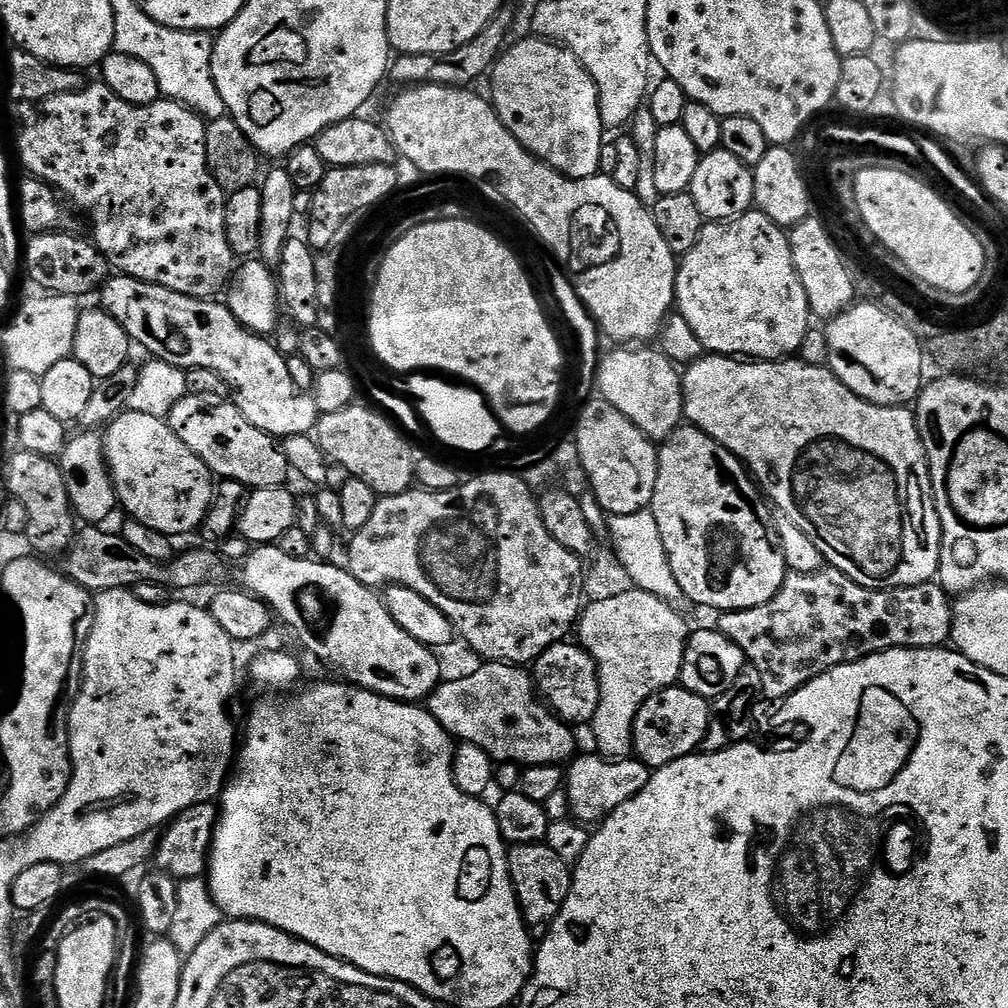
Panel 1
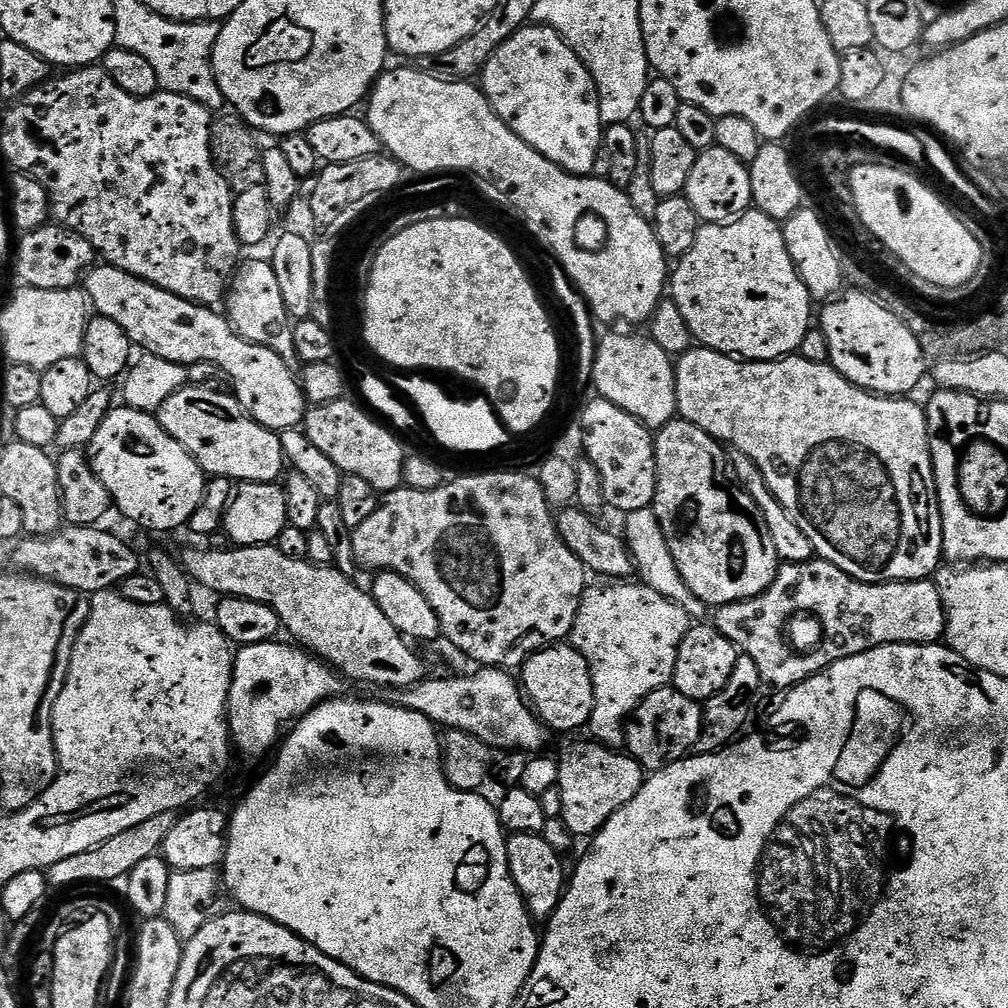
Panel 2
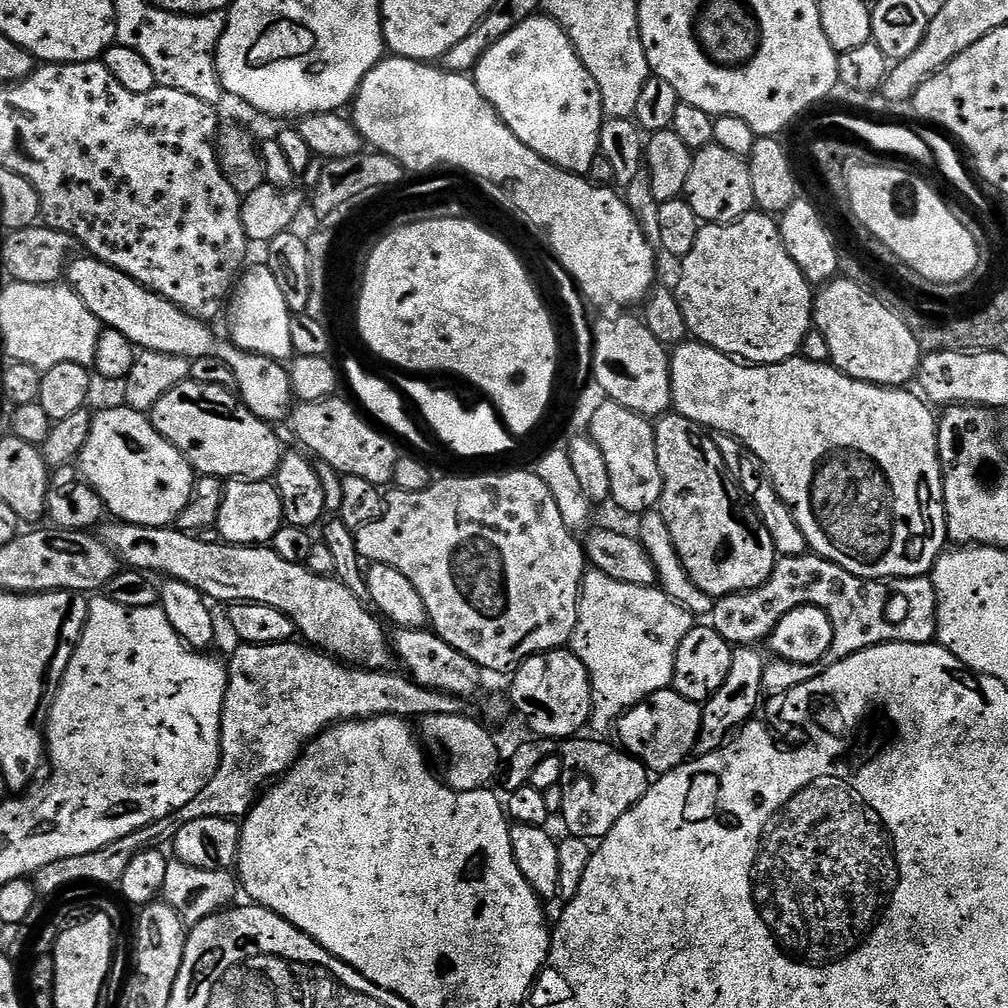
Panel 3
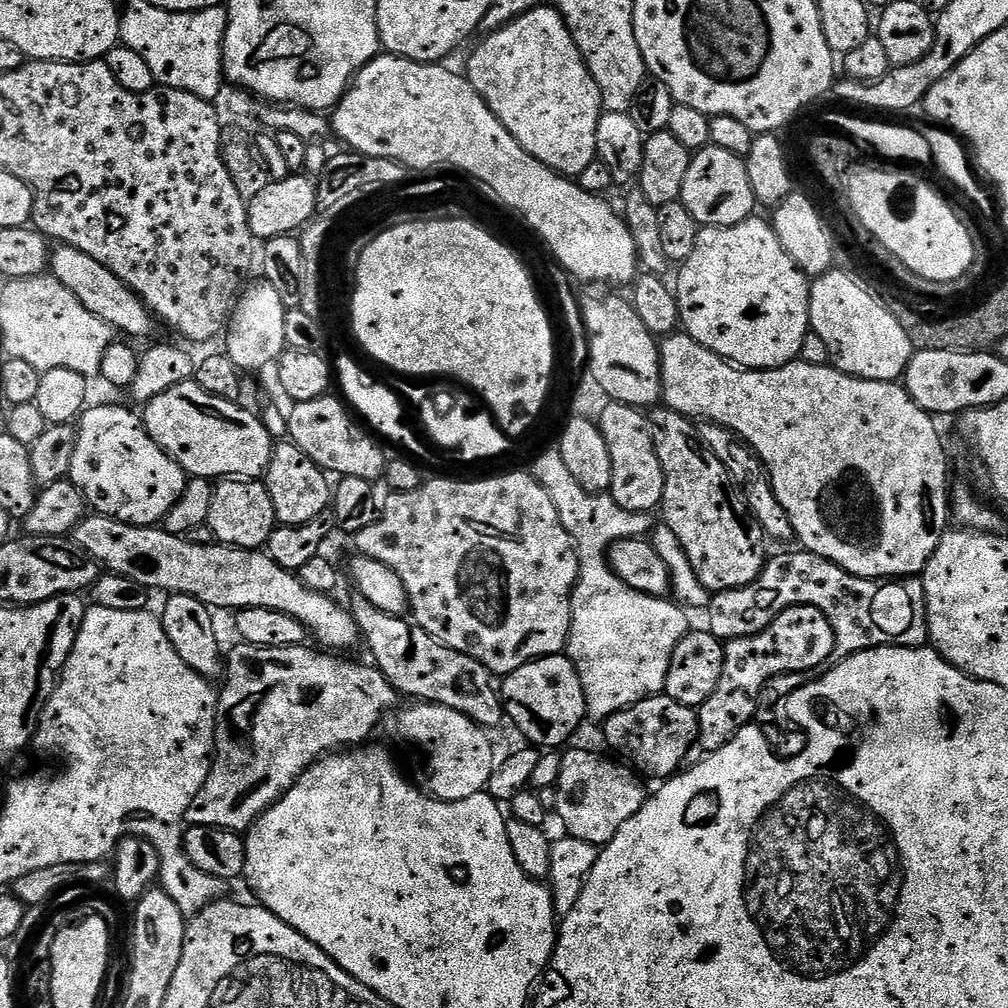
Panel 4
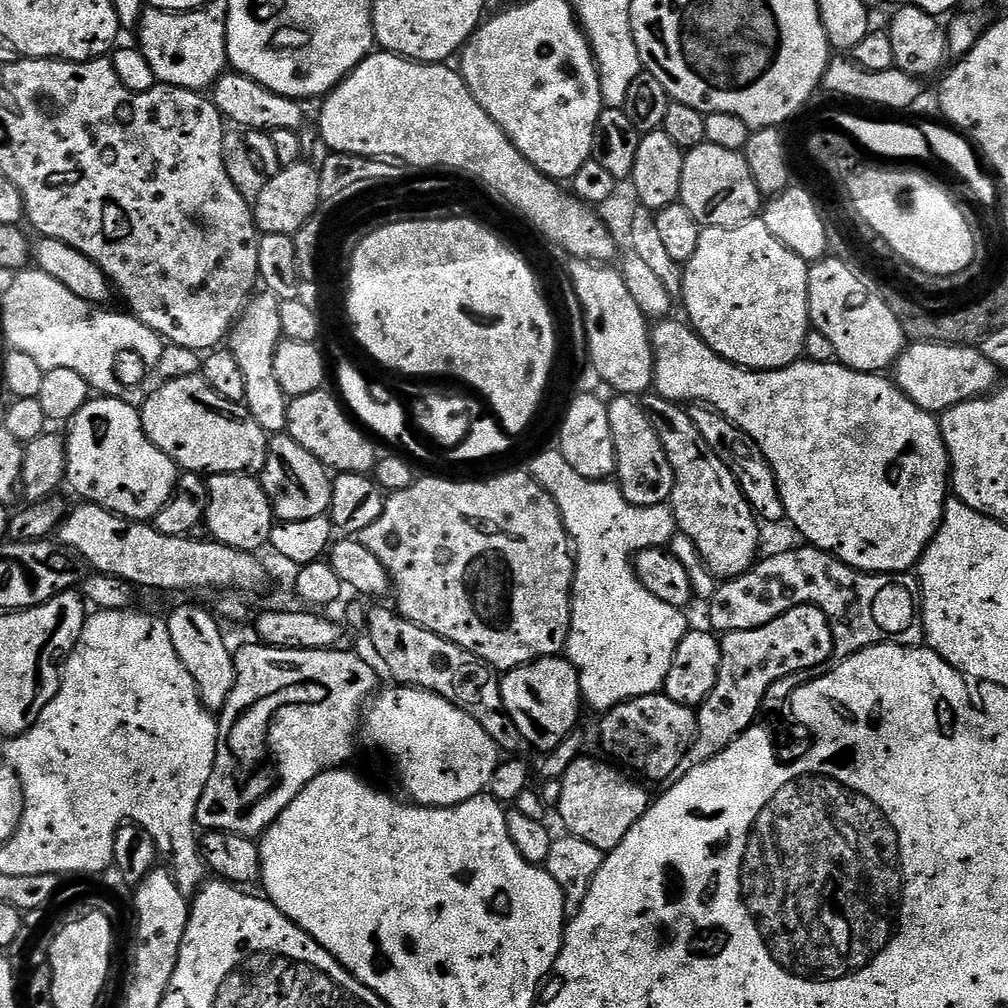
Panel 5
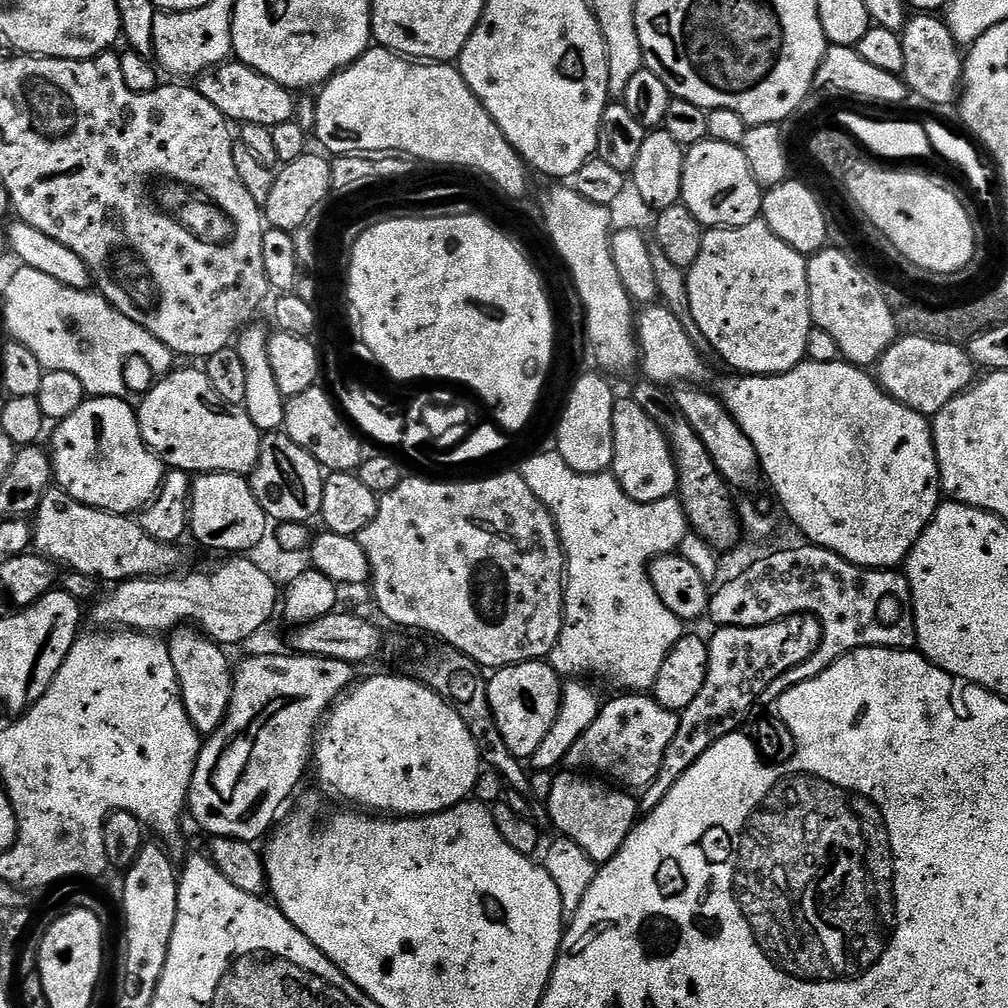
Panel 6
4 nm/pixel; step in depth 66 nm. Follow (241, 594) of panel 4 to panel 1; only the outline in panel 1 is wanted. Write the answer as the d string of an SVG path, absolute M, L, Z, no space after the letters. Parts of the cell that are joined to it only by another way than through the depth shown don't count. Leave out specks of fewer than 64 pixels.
M256 546L251 549L252 553L249 554L248 557L245 558L244 560L244 565L241 566L240 568L240 580L239 583L243 585L247 591L251 592L252 595L258 597L260 600L264 601L265 604L268 605L269 608L272 609L273 613L278 617L279 623L280 620L282 623L285 624L286 627L292 628L292 632L294 635L297 636L298 639L301 640L302 643L304 643L304 648L308 652L313 652L314 655L317 656L318 659L320 660L325 660L326 663L329 664L330 667L333 668L334 671L336 672L341 672L343 679L347 681L349 684L355 684L357 688L364 688L366 689L367 692L377 692L378 695L380 696L389 696L391 700L402 700L405 702L424 702L427 701L428 697L432 695L432 692L434 689L438 687L438 685L441 684L441 679L439 676L439 670L438 670L438 661L434 654L432 653L432 649L426 647L425 644L422 642L418 642L418 638L410 638L410 634L406 634L406 630L402 630L402 626L398 626L398 622L394 622L394 618L390 618L390 610L386 610L386 606L384 605L383 599L373 589L366 587L365 584L362 582L358 582L358 578L354 578L352 576L352 573L348 571L347 567L341 566L340 568L336 564L328 564L332 562L325 562L323 559L320 558L305 558L302 556L287 556L286 553L279 547L279 546Z

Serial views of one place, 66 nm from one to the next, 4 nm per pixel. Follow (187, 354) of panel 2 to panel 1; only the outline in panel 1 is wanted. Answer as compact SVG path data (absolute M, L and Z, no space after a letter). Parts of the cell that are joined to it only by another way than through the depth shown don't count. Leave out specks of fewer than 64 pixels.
M119 274L109 275L108 281L98 293L98 299L101 300L99 303L103 311L109 312L120 323L122 330L126 330L129 341L136 343L137 340L149 352L147 354L149 357L165 360L183 370L190 368L214 370L214 374L218 374L228 383L230 396L236 408L242 410L245 418L254 426L258 426L258 430L262 430L267 436L277 438L307 436L315 429L318 413L314 406L314 398L311 391L304 391L293 378L290 378L285 353L281 352L271 339L241 327L224 302L217 302L212 298L207 300L190 298L186 294L166 290L157 284Z

